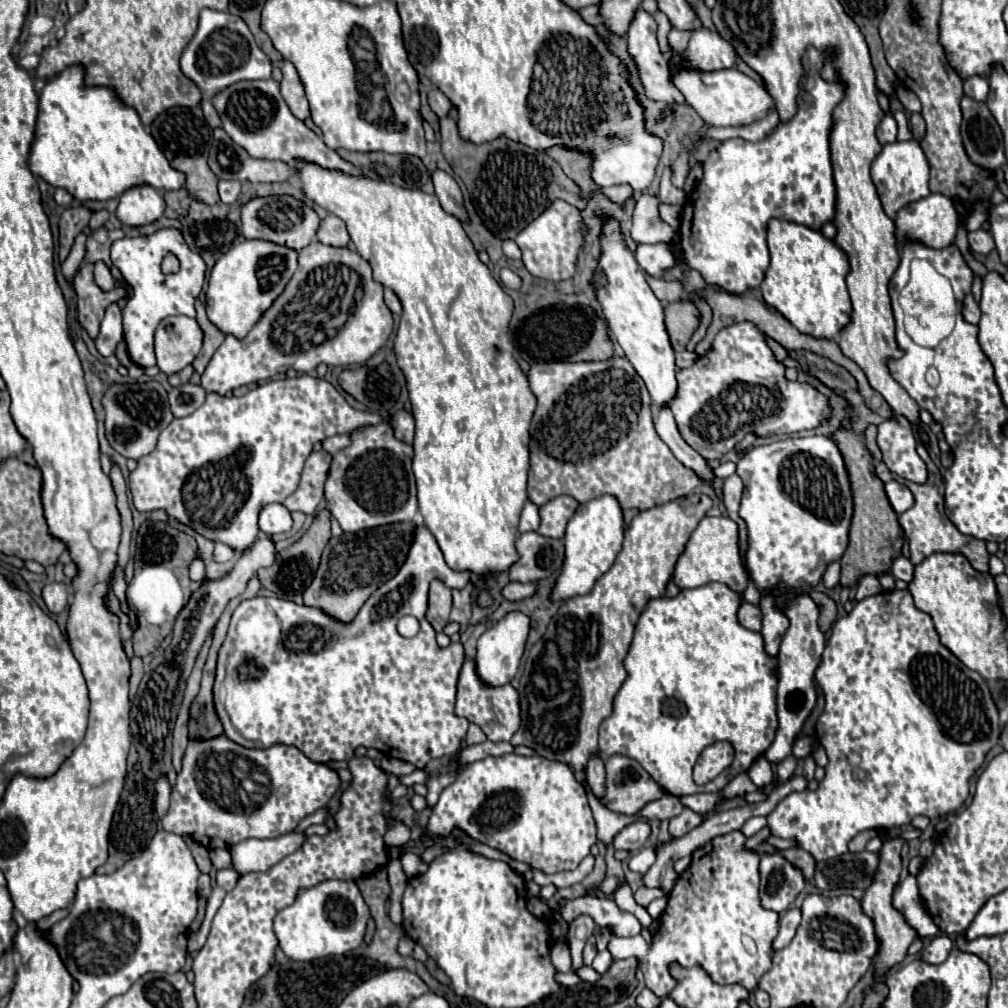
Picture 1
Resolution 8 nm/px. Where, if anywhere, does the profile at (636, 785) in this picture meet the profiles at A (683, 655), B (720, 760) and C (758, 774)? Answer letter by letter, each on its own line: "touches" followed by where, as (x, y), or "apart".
A: touches (641, 766)
B: apart
C: apart

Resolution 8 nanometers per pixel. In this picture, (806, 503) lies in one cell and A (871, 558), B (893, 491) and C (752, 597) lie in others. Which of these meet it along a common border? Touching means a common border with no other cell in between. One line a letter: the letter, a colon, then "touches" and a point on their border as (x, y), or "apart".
A: touches (850, 491)
B: apart
C: touches (755, 583)

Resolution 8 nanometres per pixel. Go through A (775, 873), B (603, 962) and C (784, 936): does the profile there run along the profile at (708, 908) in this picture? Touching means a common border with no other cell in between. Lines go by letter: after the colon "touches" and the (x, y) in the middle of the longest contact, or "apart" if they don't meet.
A: touches (759, 887)
B: touches (610, 953)
C: touches (776, 934)

